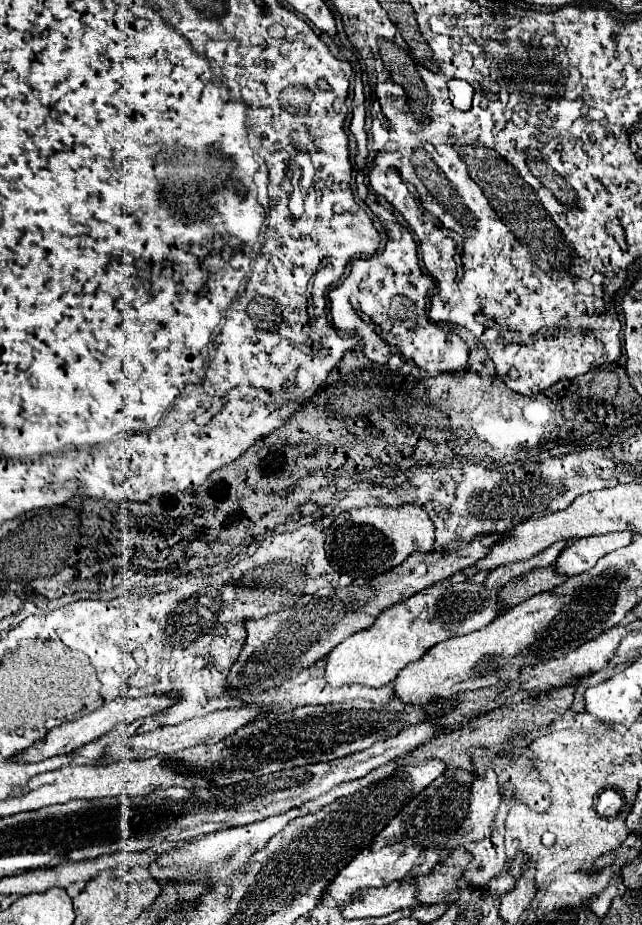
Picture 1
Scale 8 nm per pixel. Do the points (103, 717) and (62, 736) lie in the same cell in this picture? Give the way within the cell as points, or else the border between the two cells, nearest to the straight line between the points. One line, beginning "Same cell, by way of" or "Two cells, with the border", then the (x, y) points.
Same cell, by way of (82, 729)

